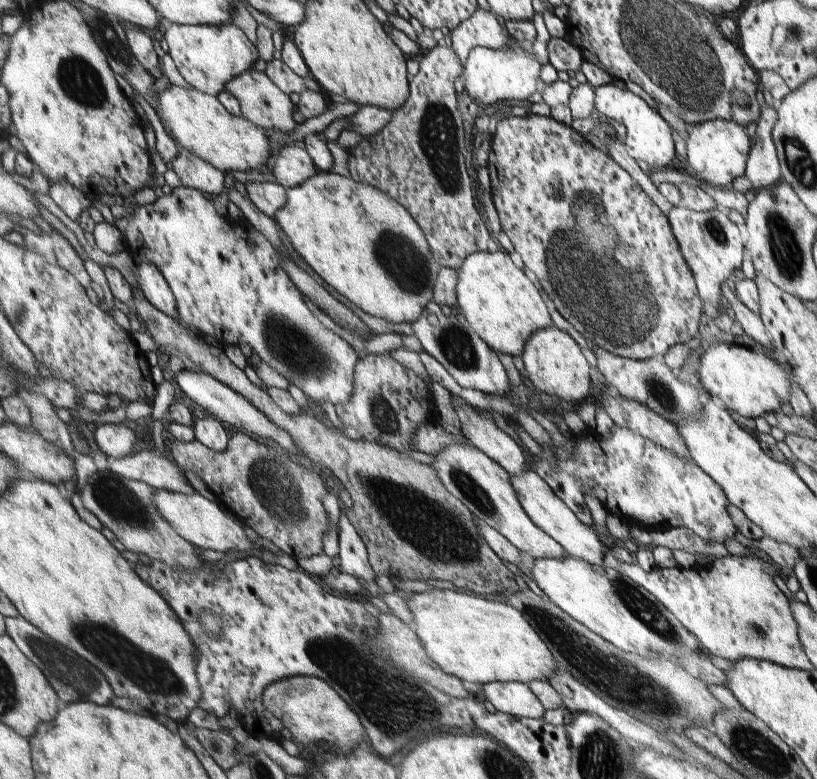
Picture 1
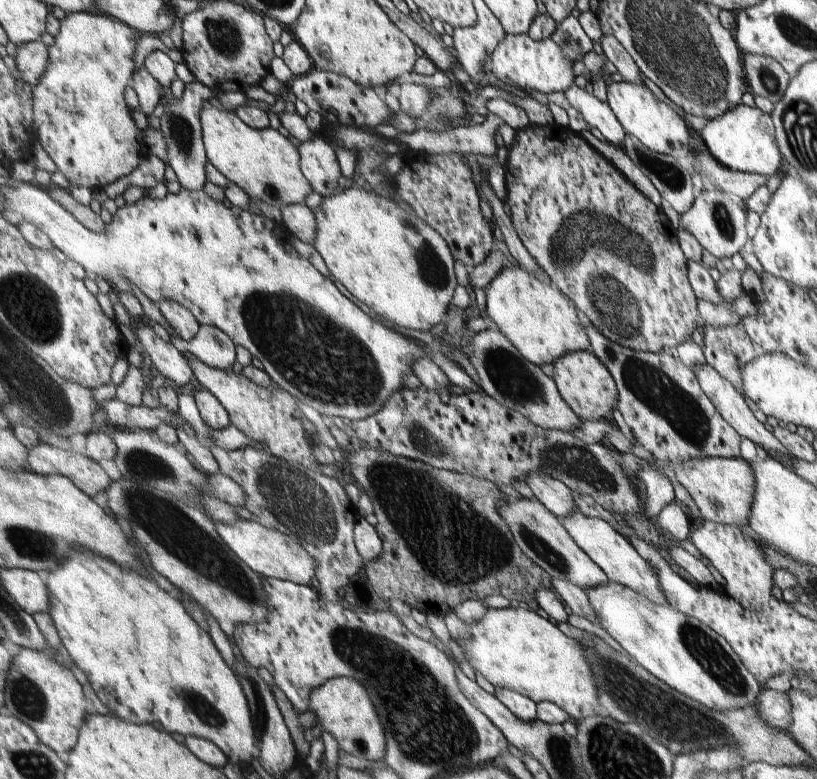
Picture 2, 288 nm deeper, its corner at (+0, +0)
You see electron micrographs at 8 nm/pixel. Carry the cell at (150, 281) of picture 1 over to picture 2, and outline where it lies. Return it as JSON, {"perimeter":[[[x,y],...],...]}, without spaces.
{"perimeter":[[[159,300],[155,302],[163,314],[163,318],[167,320],[167,324],[173,328],[173,332],[177,334],[179,342],[189,342],[193,340],[193,336],[199,330],[199,322],[197,318],[181,304],[173,302],[173,300]]]}

